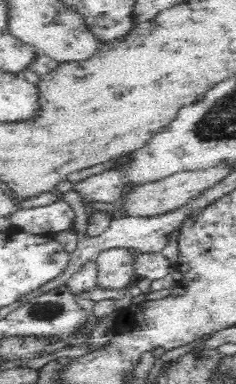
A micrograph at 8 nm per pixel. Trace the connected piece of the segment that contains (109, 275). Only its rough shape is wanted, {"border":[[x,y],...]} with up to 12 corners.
{"border":[[126,249],[101,252],[93,261],[97,287],[119,293],[134,279]]}

